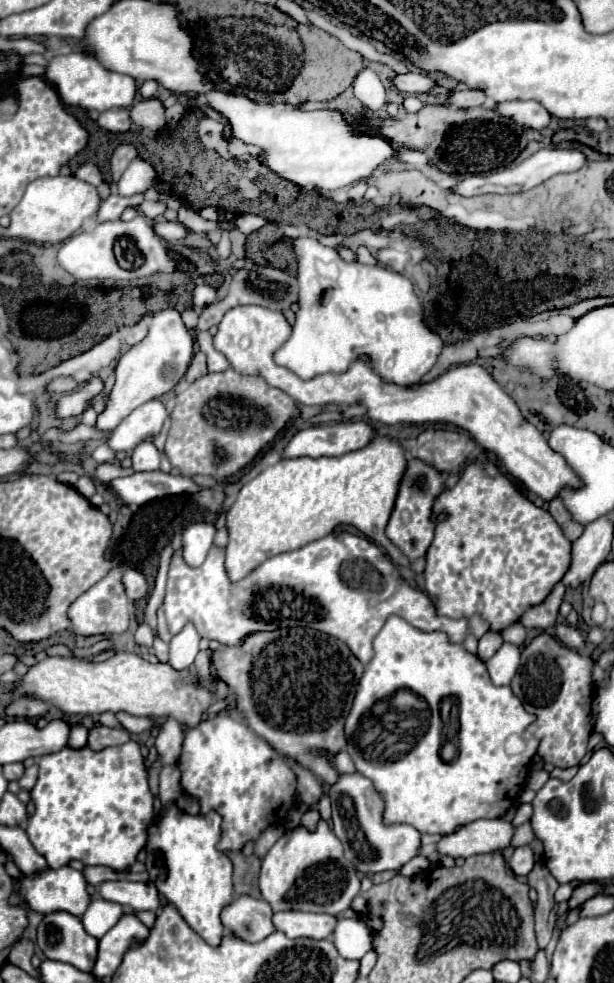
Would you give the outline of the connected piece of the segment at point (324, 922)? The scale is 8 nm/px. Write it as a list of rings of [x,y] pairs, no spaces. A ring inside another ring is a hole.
[[[274,913],[274,925],[278,931],[286,933],[292,939],[310,937],[310,939],[330,939],[334,935],[338,919],[326,913]]]

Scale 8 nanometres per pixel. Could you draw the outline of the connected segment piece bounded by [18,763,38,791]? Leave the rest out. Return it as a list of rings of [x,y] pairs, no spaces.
[[[34,763],[32,767],[28,767],[28,769],[24,771],[24,775],[22,775],[22,779],[20,779],[18,783],[20,783],[20,787],[22,787],[22,789],[30,791],[30,789],[34,787],[34,783],[36,783],[36,777],[38,777],[38,765]]]

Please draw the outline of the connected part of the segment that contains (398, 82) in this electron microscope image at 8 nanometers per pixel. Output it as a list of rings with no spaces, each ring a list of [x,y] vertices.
[[[400,73],[392,77],[392,85],[406,95],[416,95],[416,93],[426,93],[434,85],[434,77],[422,75],[422,73]]]

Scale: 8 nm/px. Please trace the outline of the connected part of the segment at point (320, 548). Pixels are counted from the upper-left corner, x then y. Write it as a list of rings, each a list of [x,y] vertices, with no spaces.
[[[334,531],[298,551],[280,553],[280,555],[264,561],[264,565],[256,567],[244,581],[240,581],[236,585],[232,585],[228,581],[228,575],[224,569],[224,549],[212,547],[204,565],[196,567],[196,569],[188,567],[182,561],[180,551],[176,551],[170,561],[166,599],[164,599],[162,609],[168,619],[168,627],[170,627],[172,635],[178,633],[188,621],[192,621],[194,627],[198,629],[200,637],[216,639],[222,645],[238,645],[242,641],[242,637],[246,637],[248,633],[256,633],[260,629],[278,629],[278,625],[280,627],[288,627],[288,625],[308,627],[308,623],[310,623],[312,629],[318,629],[322,633],[328,633],[328,635],[344,641],[350,647],[350,651],[364,665],[372,659],[372,653],[374,653],[372,639],[382,629],[388,615],[398,615],[422,631],[444,631],[444,633],[448,633],[448,639],[456,641],[456,643],[462,643],[468,633],[466,617],[462,617],[462,619],[440,617],[436,611],[434,599],[428,593],[420,591],[416,587],[410,587],[400,577],[400,573],[396,571],[394,563],[388,559],[388,555],[384,555],[376,543],[368,541],[364,535],[350,535],[346,531]]]

